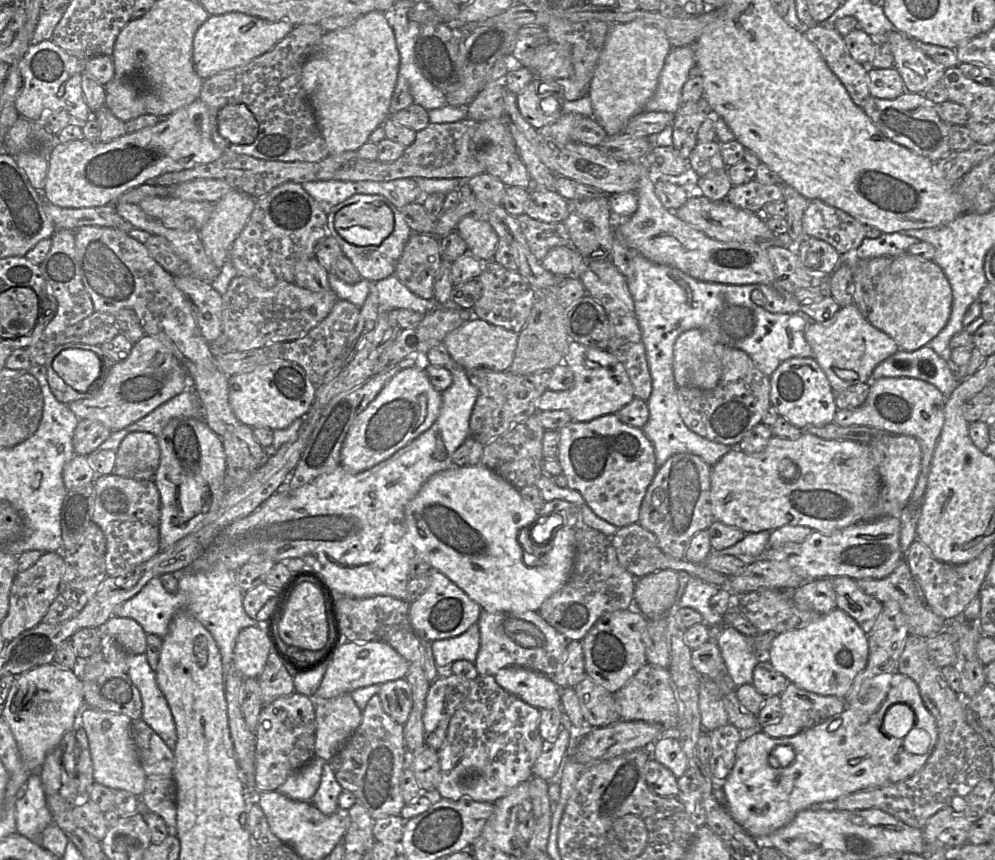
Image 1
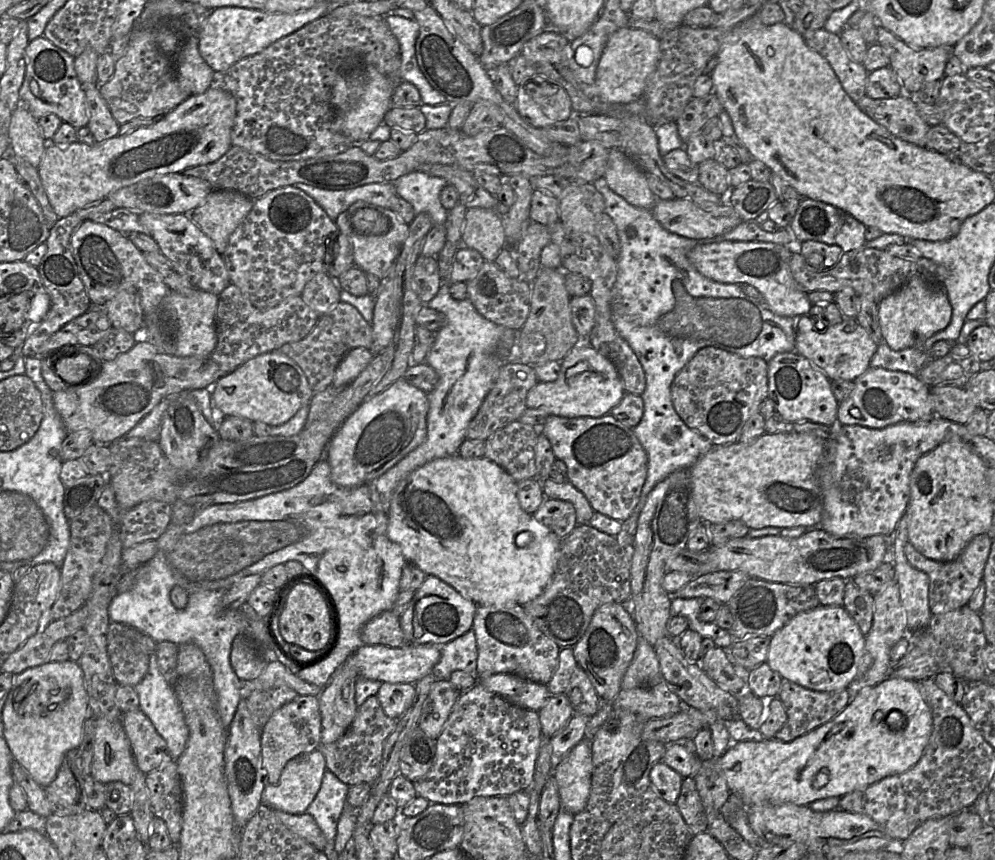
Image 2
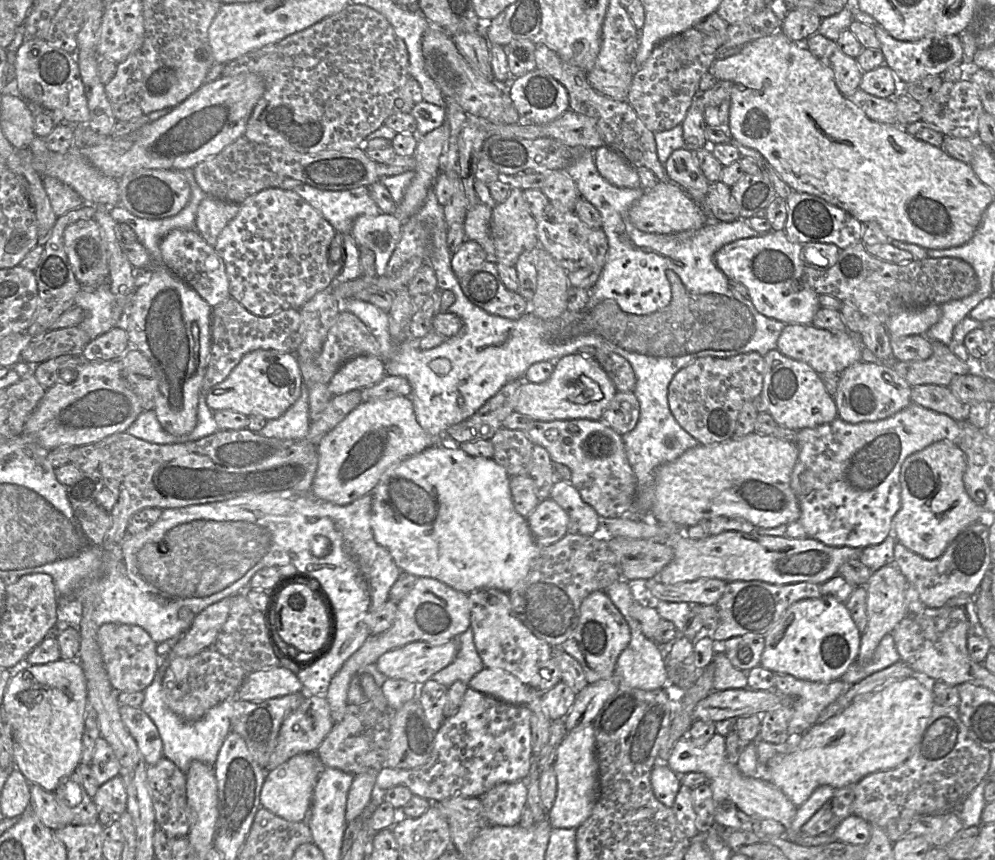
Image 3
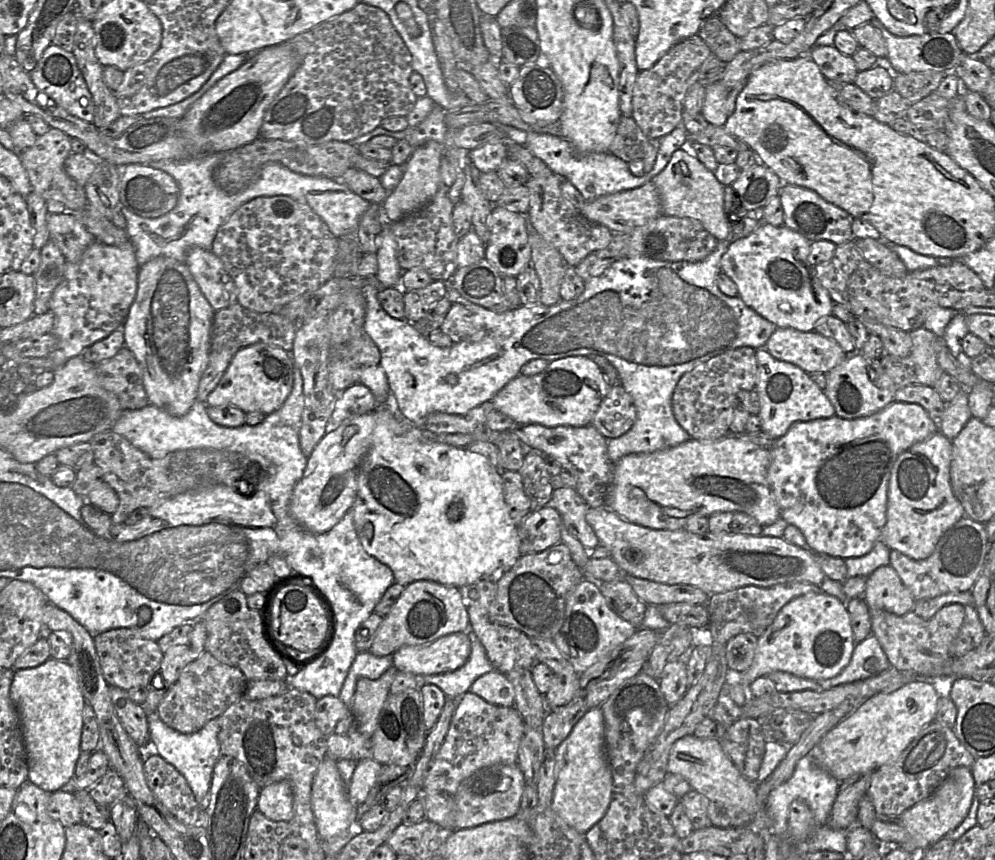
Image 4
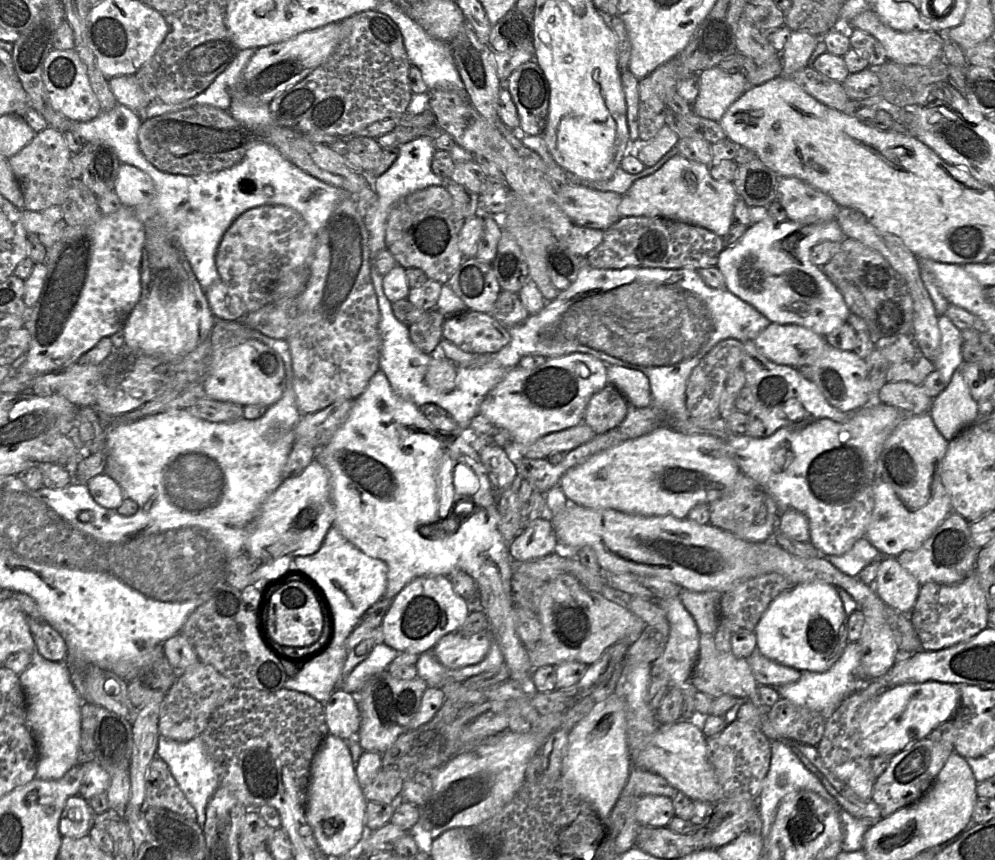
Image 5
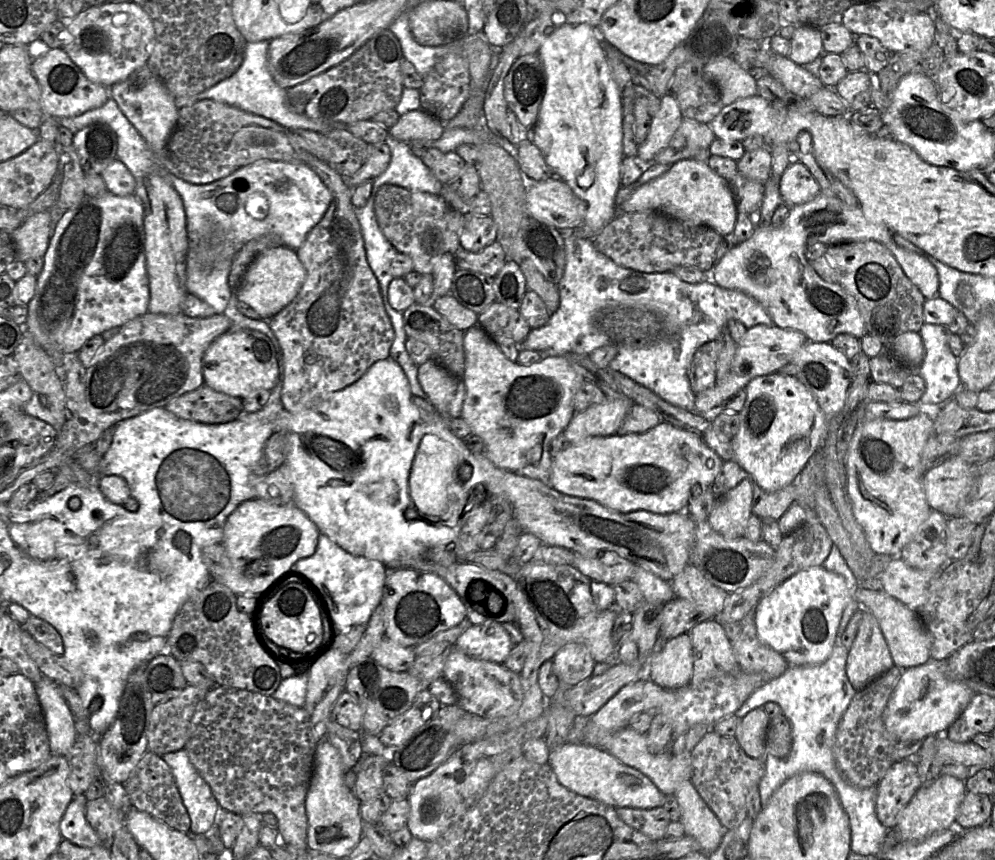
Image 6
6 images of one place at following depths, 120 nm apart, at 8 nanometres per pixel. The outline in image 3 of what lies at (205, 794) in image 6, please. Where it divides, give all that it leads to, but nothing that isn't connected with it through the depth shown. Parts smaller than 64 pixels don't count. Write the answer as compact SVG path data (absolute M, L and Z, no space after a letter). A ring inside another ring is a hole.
M165 656L159 657L158 671L152 683L143 691L144 700L140 708L150 717L158 729L163 742L163 756L172 761L184 774L195 760L214 766L218 753L227 735L231 732L230 725L235 699L227 699L214 706L197 721L187 722L181 719L167 706L164 700L162 674L160 674L159 668Z

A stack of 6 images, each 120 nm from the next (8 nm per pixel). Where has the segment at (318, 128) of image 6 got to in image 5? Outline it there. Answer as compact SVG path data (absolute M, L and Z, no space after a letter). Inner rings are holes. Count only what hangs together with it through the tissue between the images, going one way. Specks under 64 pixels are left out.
M253 48L239 50L228 67L215 78L212 84L205 91L199 95L179 103L152 103L145 111L145 118L142 119L148 119L170 112L177 112L194 106L210 105L223 111L227 111L234 119L251 129L264 131L264 137L268 142L288 141L290 138L303 135L294 129L276 125L271 116L270 104L262 102L257 97L248 94L244 89L238 89L242 72L255 53L255 50L256 49Z

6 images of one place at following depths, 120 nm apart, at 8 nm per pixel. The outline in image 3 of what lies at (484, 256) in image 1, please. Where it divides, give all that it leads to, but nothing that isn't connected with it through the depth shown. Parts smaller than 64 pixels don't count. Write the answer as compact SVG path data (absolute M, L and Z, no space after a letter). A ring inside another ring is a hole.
M482 202L469 208L464 221L465 238L478 242L488 259L495 258L495 247L490 235L492 208Z

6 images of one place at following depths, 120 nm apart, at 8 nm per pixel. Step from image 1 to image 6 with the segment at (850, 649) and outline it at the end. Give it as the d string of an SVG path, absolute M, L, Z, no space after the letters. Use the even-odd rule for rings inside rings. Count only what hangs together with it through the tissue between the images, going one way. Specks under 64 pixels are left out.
M824 566L803 569L764 595L753 612L757 634L790 666L821 664L832 653L842 614L850 598L841 575Z

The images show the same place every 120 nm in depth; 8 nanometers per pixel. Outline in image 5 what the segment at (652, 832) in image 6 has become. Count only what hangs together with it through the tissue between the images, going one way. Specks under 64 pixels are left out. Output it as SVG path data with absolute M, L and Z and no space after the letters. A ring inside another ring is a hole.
M641 796L636 803L636 819L641 827L667 827L674 817L672 799L666 796Z

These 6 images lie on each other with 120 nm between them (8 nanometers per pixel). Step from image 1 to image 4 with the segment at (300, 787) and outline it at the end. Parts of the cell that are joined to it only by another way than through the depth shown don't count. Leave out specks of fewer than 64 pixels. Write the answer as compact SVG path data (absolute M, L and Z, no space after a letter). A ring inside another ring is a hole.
M280 781L262 788L256 810L272 821L290 822L294 817L291 784Z

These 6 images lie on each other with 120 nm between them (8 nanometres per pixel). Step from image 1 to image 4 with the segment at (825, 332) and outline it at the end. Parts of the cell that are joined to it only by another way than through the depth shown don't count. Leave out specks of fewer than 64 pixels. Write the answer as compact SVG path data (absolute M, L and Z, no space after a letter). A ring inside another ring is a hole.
M777 327L765 349L778 360L790 362L808 374L826 374L842 363L848 354L832 339L813 331Z

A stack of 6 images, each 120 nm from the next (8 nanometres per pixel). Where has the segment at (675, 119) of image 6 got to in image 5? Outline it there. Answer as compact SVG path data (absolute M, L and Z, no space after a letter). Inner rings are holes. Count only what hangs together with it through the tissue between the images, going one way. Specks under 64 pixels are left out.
M666 124L653 138L630 142L628 153L637 157L646 167L650 167L670 151L677 144L678 139L675 131Z

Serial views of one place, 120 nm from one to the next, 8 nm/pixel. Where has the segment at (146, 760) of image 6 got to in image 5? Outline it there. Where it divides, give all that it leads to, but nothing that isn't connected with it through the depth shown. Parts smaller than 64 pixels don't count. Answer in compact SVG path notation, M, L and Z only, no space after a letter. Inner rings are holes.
M155 757L145 776L145 799L141 813L149 807L175 812L187 819L196 821L197 814L189 803L167 764Z

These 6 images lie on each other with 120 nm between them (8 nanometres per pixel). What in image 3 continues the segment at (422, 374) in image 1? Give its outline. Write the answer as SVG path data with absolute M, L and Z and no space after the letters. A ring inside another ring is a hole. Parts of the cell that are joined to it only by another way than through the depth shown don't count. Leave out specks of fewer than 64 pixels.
M409 396L362 401L335 428L325 434L317 444L318 468L313 479L312 491L319 499L347 505L371 493L382 474L393 464L419 454L438 444L438 439L426 432L417 421Z

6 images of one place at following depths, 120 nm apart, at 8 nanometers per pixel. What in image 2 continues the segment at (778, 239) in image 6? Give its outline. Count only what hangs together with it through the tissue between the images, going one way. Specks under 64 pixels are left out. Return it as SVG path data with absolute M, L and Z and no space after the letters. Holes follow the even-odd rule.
M721 240L696 245L688 258L705 277L721 283L754 286L764 298L767 308L774 314L798 318L809 315L812 303L807 292L794 281L789 262L792 247L772 242Z

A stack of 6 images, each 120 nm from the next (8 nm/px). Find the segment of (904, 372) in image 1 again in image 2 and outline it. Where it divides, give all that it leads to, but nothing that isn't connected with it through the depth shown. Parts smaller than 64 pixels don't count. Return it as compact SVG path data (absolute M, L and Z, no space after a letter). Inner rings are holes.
M880 343L870 361L869 367L917 375L930 359L933 358L922 347L912 347L895 351L887 344Z

